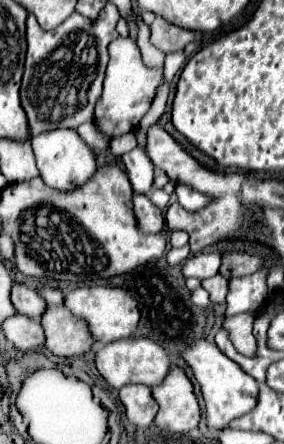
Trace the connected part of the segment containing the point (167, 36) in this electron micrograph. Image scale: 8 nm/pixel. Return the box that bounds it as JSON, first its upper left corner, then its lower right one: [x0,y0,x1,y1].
[150,17,194,53]

